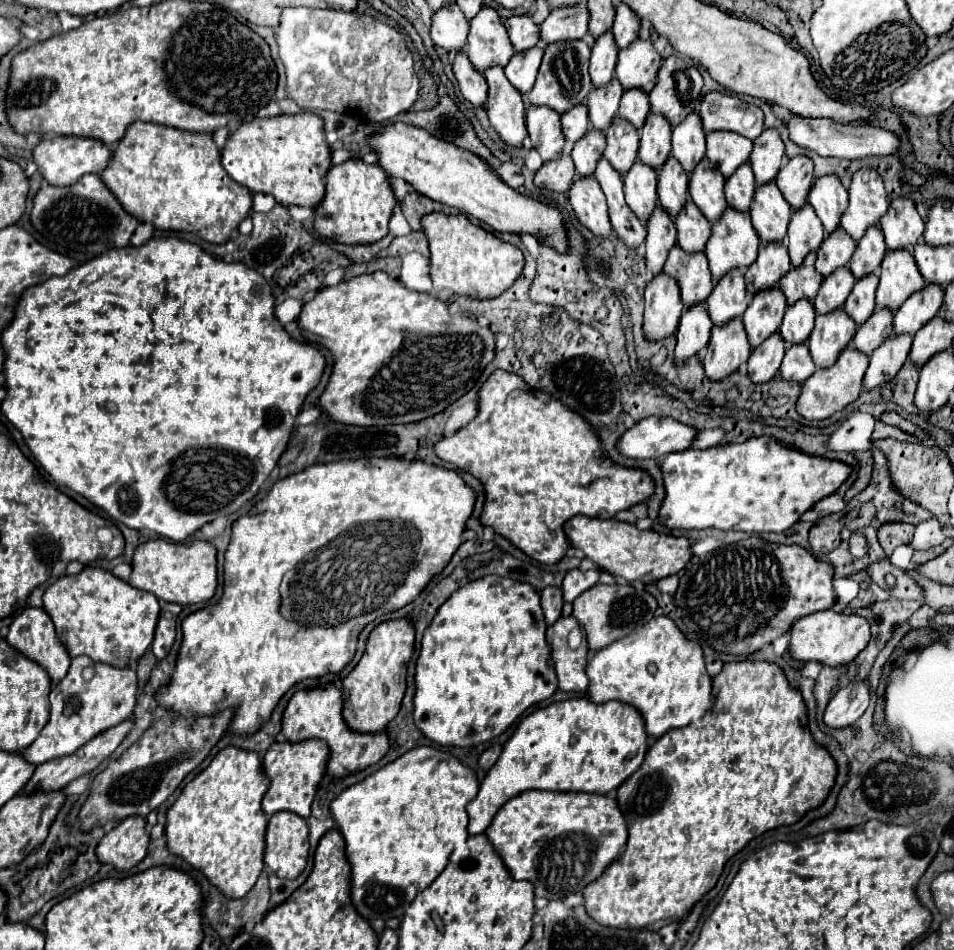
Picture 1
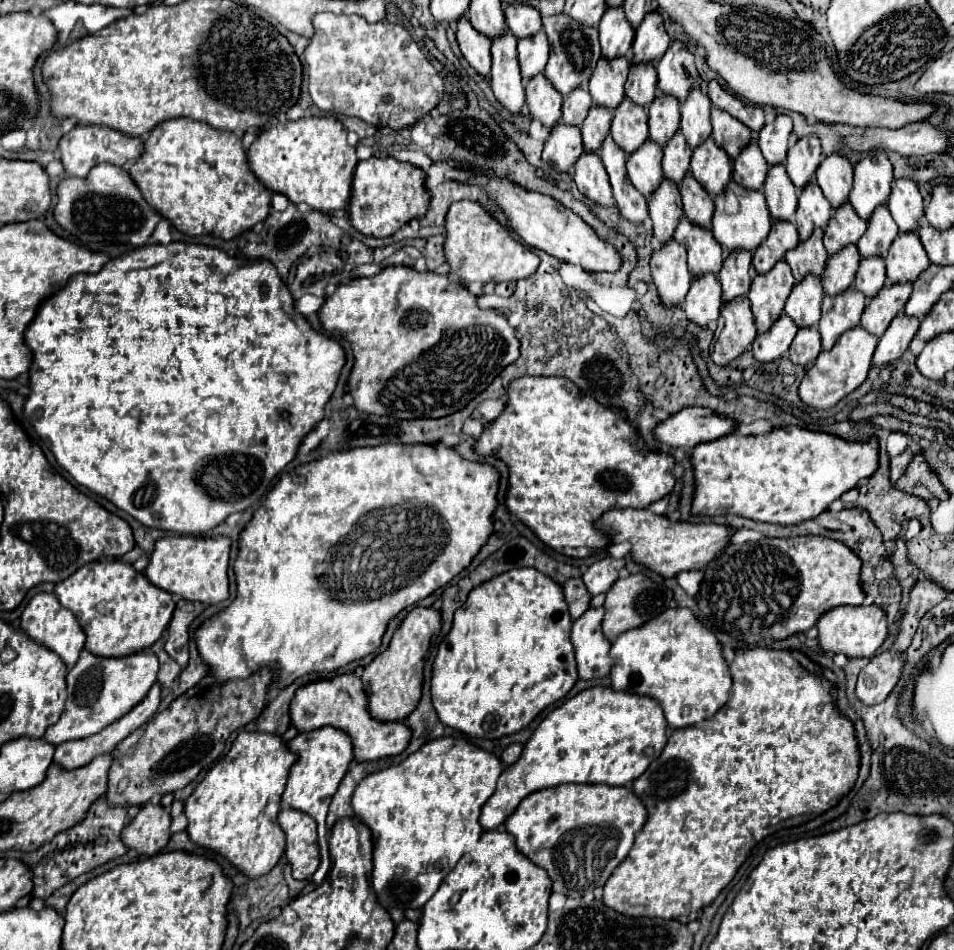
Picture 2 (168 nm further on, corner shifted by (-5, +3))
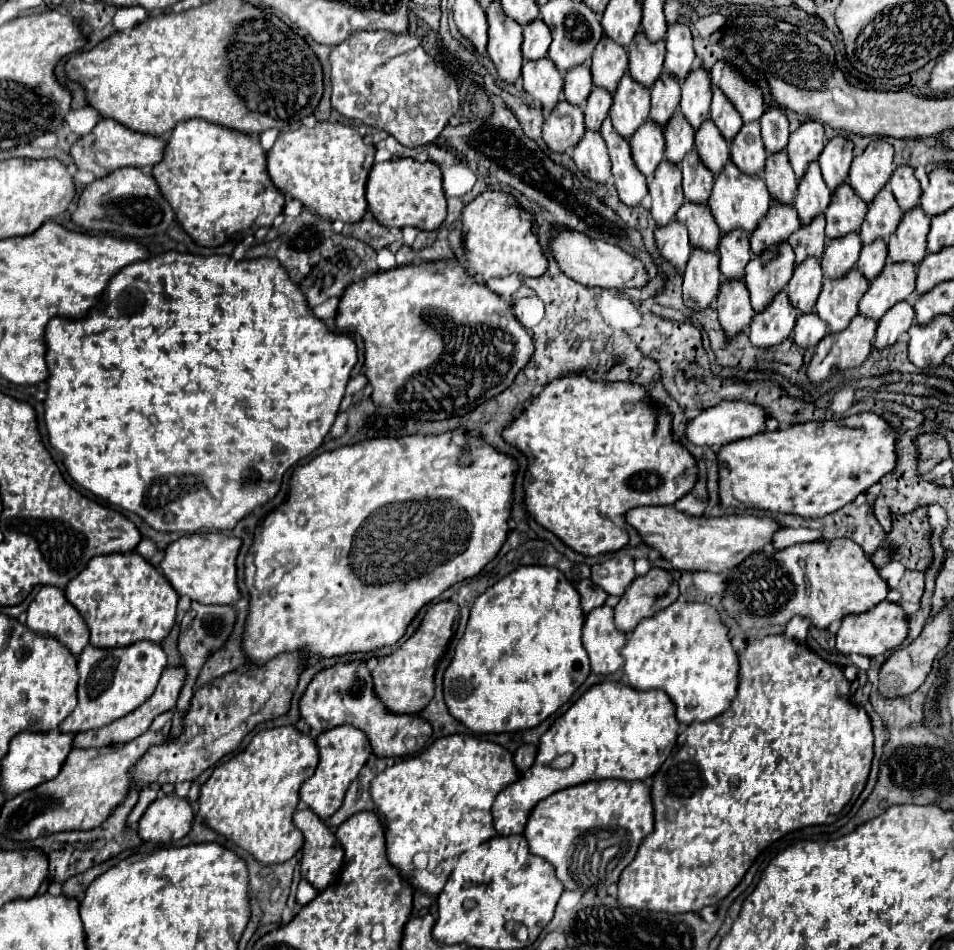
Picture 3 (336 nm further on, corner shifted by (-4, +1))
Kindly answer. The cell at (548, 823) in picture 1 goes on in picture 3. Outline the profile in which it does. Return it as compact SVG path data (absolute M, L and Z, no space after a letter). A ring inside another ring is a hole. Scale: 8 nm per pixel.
M598 780L598 782L584 782L584 784L578 784L578 786L572 786L572 788L566 788L566 790L560 790L552 796L548 796L546 800L542 800L530 814L530 820L526 824L526 830L524 830L524 836L528 840L528 846L530 846L530 852L536 854L536 856L542 856L546 858L554 868L556 868L556 874L560 878L560 882L564 884L566 890L578 890L578 892L588 892L590 888L592 890L606 890L610 884L618 882L620 880L620 874L622 870L634 860L636 852L638 852L638 846L640 842L652 834L654 830L654 806L652 806L652 798L650 798L650 786L646 782L626 782L626 780Z

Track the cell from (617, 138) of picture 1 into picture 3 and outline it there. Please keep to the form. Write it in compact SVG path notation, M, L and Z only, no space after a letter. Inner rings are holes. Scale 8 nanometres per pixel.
M628 74L622 76L614 92L614 104L610 108L614 128L624 138L630 138L638 130L638 126L648 120L648 112L650 112L650 90L632 80L632 76Z

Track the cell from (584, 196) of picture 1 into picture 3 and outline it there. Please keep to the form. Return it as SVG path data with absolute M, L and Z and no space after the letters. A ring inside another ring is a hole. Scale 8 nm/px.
M586 130L578 146L574 146L572 158L576 166L586 172L594 182L608 182L610 178L610 156L606 150L606 142L600 132Z

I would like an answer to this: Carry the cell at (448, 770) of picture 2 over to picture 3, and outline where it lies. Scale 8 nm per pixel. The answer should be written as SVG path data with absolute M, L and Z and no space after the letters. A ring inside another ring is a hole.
M452 734L438 738L418 756L402 760L392 768L380 772L372 780L370 794L378 806L378 812L384 816L388 858L400 870L402 878L406 878L416 890L424 890L426 894L438 894L446 884L450 872L454 870L460 854L496 836L492 820L494 798L508 784L514 784L518 776L520 774L514 766L512 754L506 748L488 740L480 740L472 734Z

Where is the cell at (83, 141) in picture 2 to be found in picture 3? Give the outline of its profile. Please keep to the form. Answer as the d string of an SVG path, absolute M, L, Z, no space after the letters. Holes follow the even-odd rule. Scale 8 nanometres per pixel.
M104 118L102 122L98 122L94 126L94 130L86 136L82 136L70 150L78 170L90 170L96 174L96 178L104 178L110 172L118 170L118 168L126 168L126 166L134 166L134 168L152 168L154 164L162 162L164 158L164 148L166 148L166 140L160 136L150 136L150 134L140 134L134 132L130 128L126 128L124 124L112 120L112 118Z

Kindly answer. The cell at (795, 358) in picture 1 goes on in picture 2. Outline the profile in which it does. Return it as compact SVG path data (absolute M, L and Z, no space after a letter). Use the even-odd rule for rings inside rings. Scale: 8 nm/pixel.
M811 328L811 330L799 330L797 332L795 340L789 346L787 356L793 364L809 368L817 360L819 352L821 352L821 338L819 338L817 328Z

